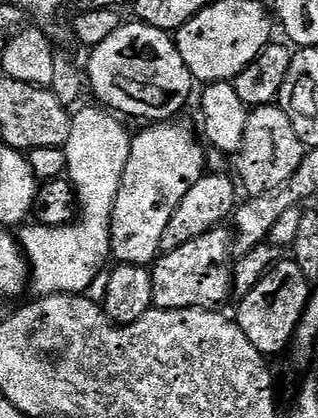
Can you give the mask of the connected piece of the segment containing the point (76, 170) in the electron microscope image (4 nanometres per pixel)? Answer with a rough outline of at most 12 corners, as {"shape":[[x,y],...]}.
{"shape":[[103,107],[71,113],[76,219],[18,232],[37,297],[87,293],[112,254],[132,136]]}

